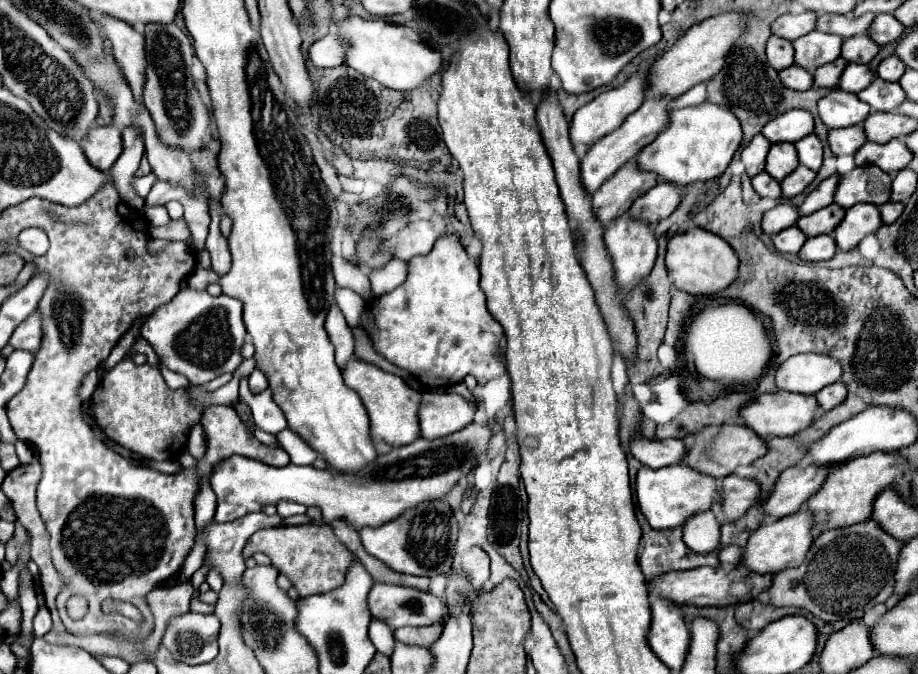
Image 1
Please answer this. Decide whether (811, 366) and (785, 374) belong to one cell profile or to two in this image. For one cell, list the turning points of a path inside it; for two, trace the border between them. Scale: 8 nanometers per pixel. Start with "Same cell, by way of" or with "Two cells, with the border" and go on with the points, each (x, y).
Same cell, by way of (799, 370)

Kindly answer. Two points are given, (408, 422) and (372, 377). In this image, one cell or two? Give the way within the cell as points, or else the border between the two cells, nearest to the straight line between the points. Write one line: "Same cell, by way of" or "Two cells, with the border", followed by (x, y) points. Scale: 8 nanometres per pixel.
Same cell, by way of (388, 402)

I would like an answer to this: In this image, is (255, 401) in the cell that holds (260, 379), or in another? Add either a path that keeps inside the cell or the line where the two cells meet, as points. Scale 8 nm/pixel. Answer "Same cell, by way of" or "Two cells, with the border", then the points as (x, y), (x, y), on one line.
Two cells, with the border (249, 376), (248, 385), (250, 392), (252, 392), (252, 394), (260, 394), (260, 392), (269, 389)

